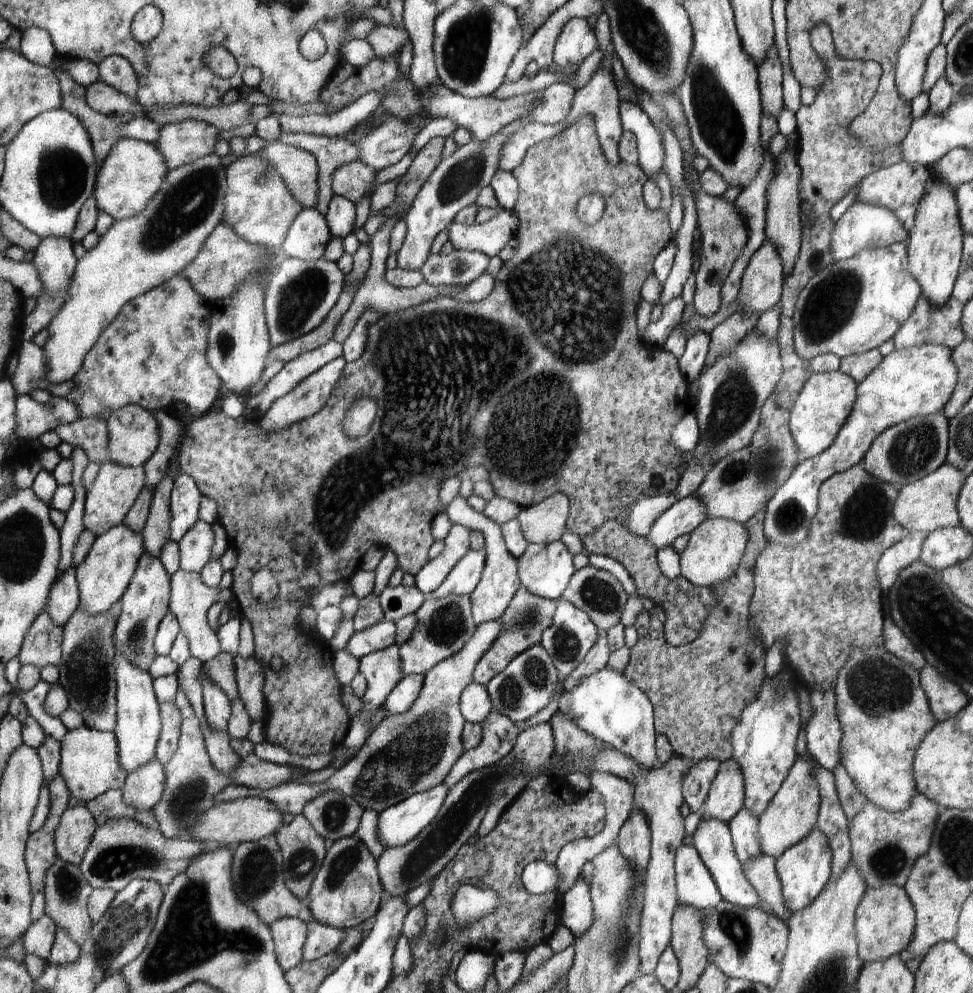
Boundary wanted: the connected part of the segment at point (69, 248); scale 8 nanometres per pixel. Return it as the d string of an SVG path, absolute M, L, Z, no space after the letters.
M47 237L37 250L34 262L45 278L47 290L45 296L40 299L37 310L24 321L24 329L22 330L22 340L24 341L33 341L42 330L51 329L53 320L60 314L61 309L67 302L69 288L79 265L79 260L74 254L74 241L68 238Z

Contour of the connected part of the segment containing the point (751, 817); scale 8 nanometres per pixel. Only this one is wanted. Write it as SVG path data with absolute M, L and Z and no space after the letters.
M744 807L727 826L733 841L734 853L741 864L762 853L759 846L758 818L750 809Z

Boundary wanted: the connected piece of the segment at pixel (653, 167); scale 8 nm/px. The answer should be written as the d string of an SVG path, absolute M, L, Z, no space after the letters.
M622 100L619 105L619 116L623 129L632 132L636 138L640 169L646 172L650 179L656 177L657 173L663 170L664 150L662 136L657 132L649 117L635 103Z

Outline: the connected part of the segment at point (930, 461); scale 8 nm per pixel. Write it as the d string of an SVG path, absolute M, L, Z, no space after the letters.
M943 412L934 415L913 417L884 430L870 446L862 466L871 476L884 483L902 488L905 485L931 475L947 461L950 444L950 420Z

